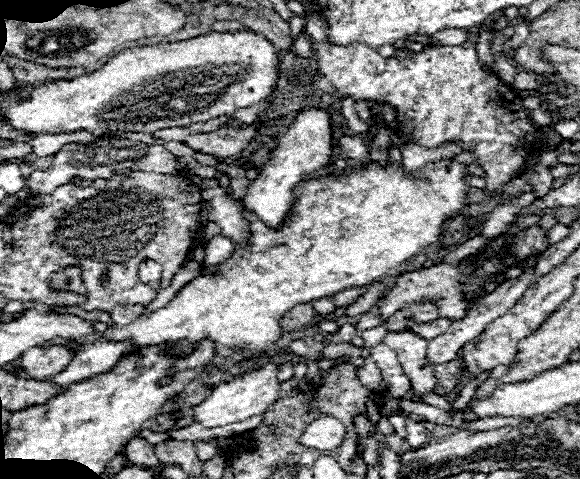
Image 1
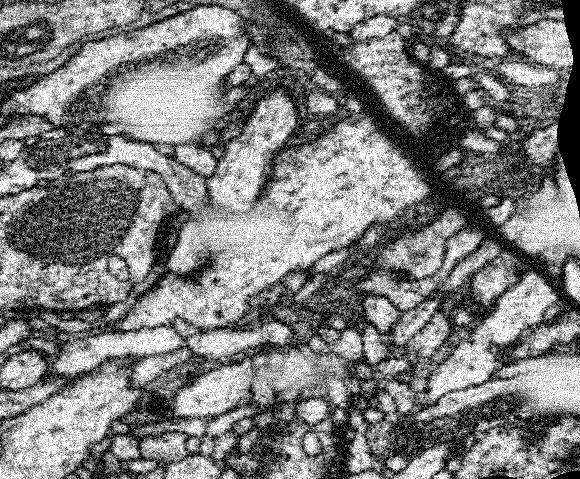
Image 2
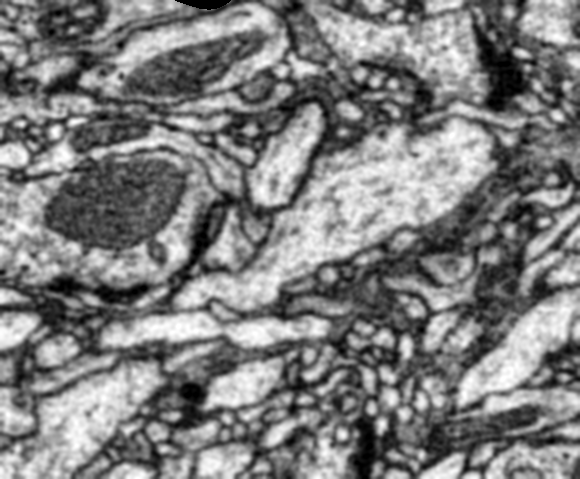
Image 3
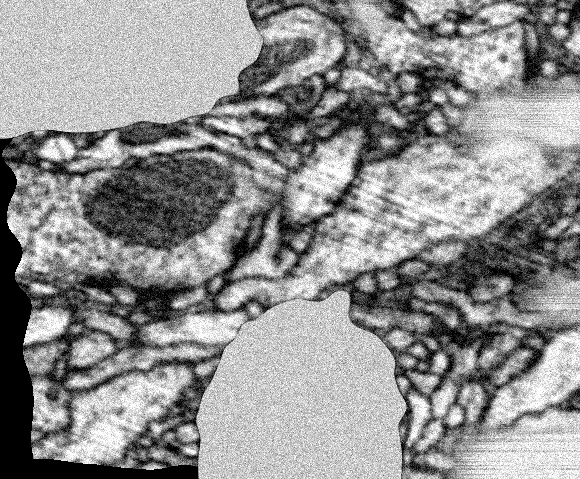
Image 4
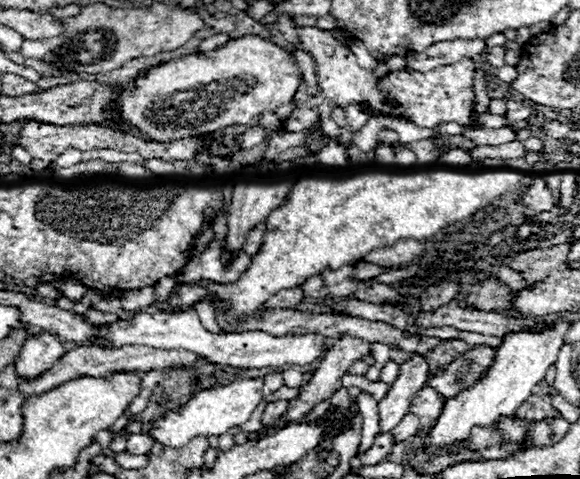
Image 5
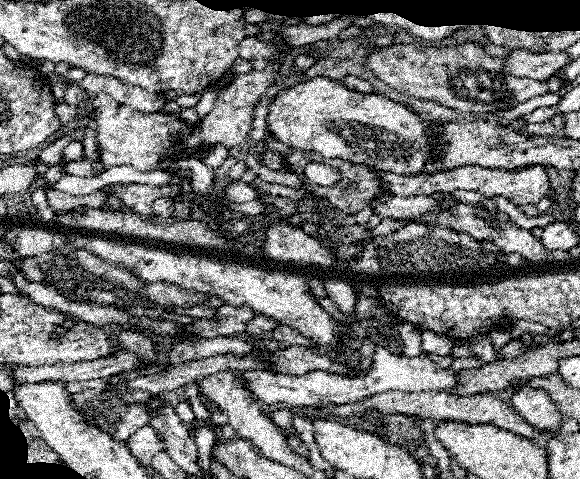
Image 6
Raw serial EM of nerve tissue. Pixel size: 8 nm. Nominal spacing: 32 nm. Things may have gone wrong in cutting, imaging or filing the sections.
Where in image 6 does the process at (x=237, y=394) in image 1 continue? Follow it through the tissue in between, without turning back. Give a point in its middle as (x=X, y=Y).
(x=362, y=455)

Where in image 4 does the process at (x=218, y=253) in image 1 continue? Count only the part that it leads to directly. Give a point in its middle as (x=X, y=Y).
(x=270, y=259)

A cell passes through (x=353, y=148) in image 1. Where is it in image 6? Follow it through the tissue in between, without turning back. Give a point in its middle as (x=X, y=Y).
(x=241, y=192)

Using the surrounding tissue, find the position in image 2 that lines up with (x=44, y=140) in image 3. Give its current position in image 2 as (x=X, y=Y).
(x=0, y=161)

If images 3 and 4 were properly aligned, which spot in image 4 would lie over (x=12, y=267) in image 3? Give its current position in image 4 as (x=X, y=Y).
(x=52, y=261)

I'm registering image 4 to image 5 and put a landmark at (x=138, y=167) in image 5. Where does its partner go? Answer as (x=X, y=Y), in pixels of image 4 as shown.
(x=189, y=125)

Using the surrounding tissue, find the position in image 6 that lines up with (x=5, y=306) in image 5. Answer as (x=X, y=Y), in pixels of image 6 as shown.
(x=567, y=356)

